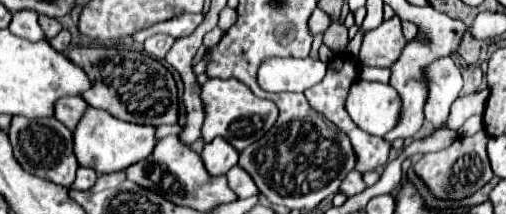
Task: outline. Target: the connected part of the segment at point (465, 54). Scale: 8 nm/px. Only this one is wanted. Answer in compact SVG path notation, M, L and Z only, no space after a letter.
M465 33L461 39L461 45L457 47L457 53L465 59L467 65L475 65L475 63L479 63L479 53L481 53L483 43L485 41L477 41L469 33Z

